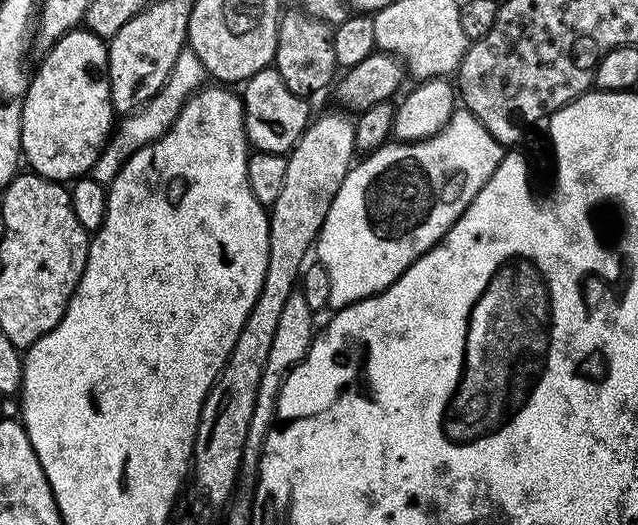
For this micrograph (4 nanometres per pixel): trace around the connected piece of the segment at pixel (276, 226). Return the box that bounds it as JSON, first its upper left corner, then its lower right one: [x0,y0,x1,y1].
[191,113,355,506]

